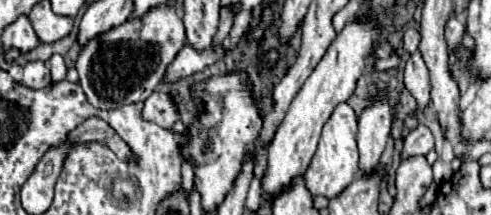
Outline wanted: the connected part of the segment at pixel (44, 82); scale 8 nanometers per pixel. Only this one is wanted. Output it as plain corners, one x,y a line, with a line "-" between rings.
33,60
27,62
23,66
23,80
25,86
29,88
41,88
41,86
49,86
51,84
51,76
49,76
49,68
45,62
41,60

